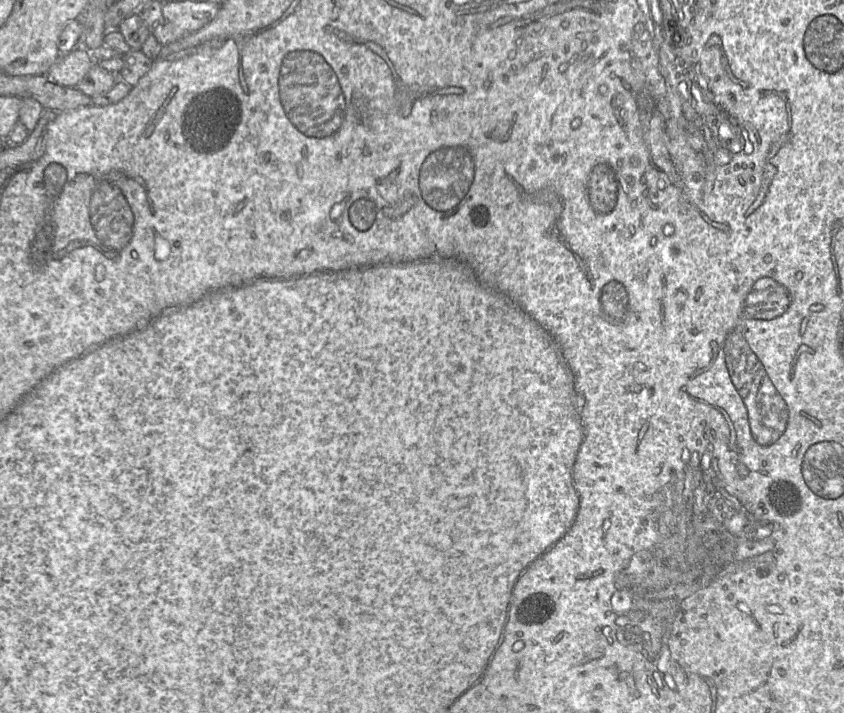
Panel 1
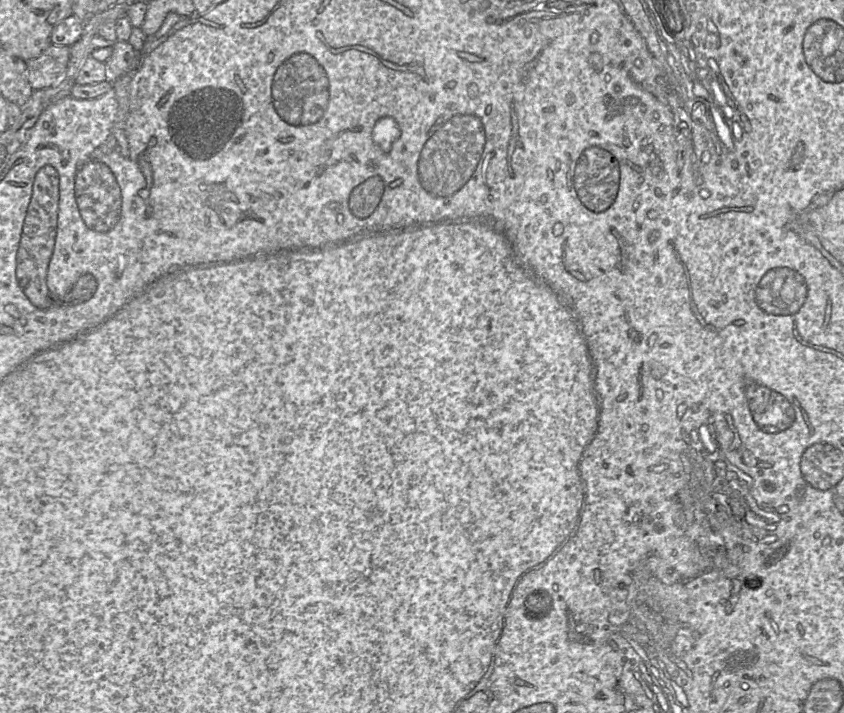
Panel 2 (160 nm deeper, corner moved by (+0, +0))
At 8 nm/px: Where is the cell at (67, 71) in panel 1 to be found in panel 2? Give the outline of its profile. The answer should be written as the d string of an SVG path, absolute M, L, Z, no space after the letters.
M50 44L38 57L26 61L33 91L56 84L64 76L69 57L70 46Z

